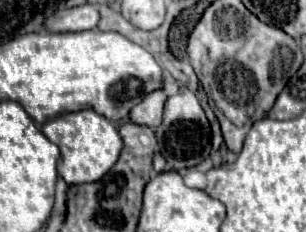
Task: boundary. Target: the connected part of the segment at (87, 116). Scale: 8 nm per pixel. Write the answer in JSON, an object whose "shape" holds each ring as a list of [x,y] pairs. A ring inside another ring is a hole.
{"shape":[[[78,110],[56,116],[42,126],[42,132],[50,142],[60,148],[60,164],[58,174],[66,180],[66,184],[84,184],[100,180],[118,160],[122,150],[122,138],[118,130],[104,116],[94,110]]]}

